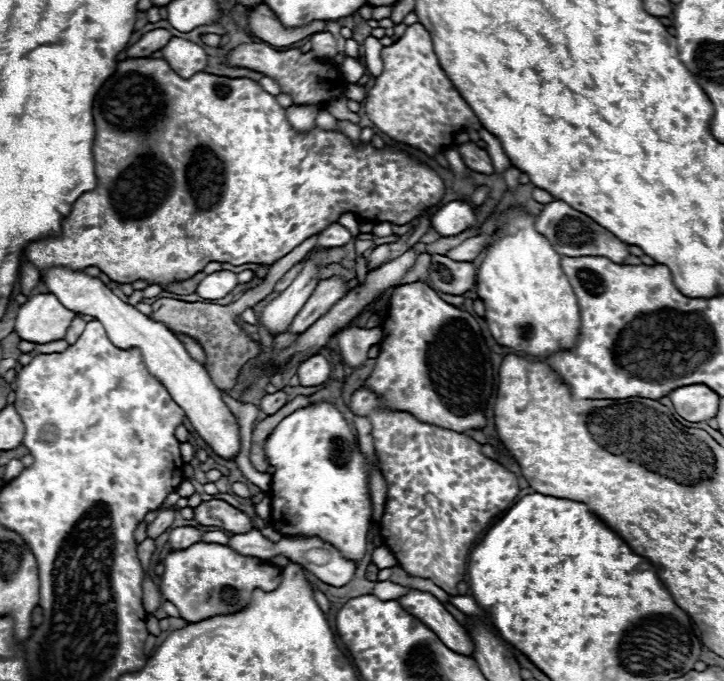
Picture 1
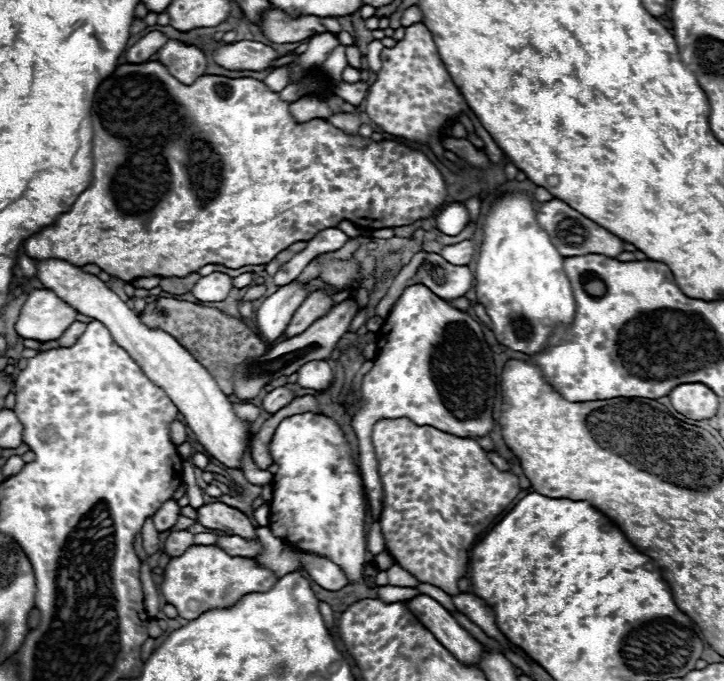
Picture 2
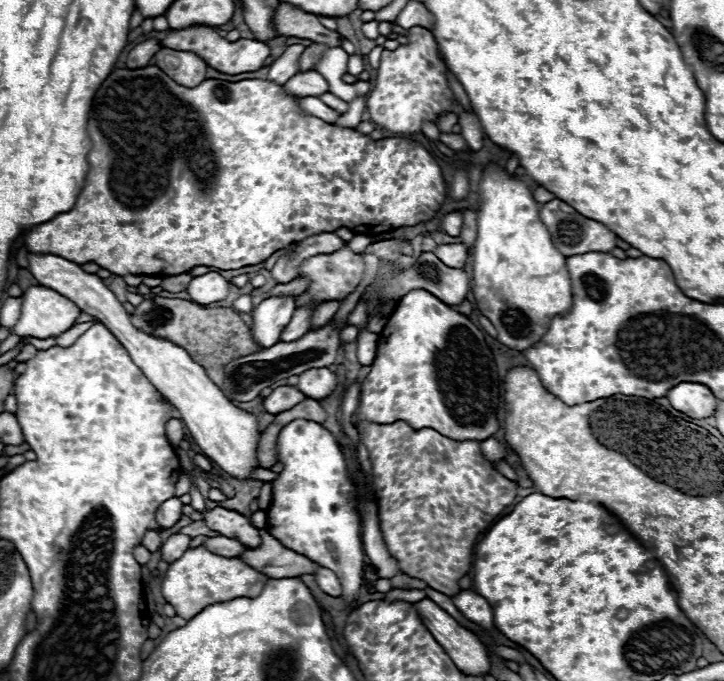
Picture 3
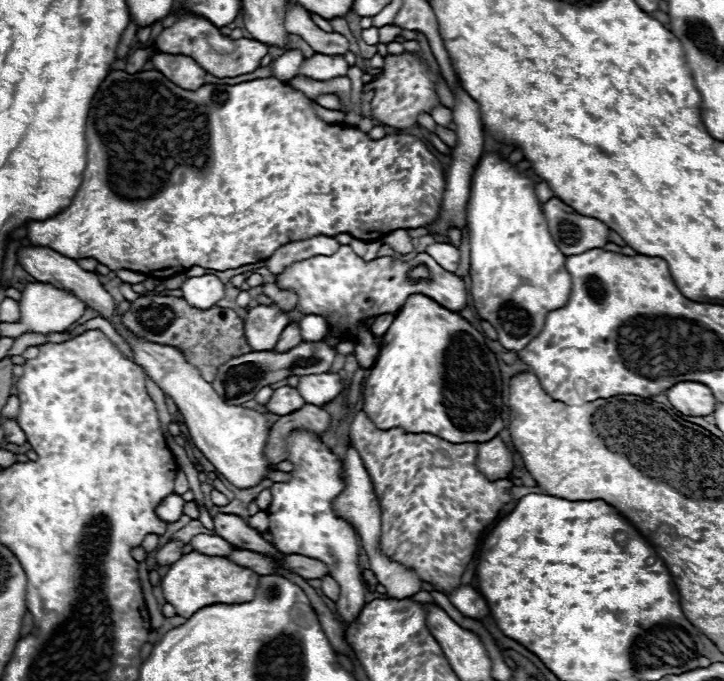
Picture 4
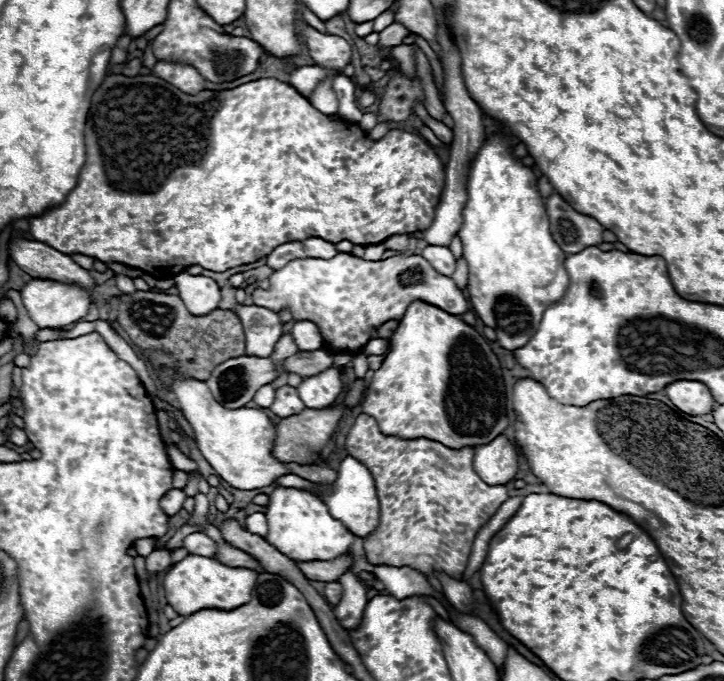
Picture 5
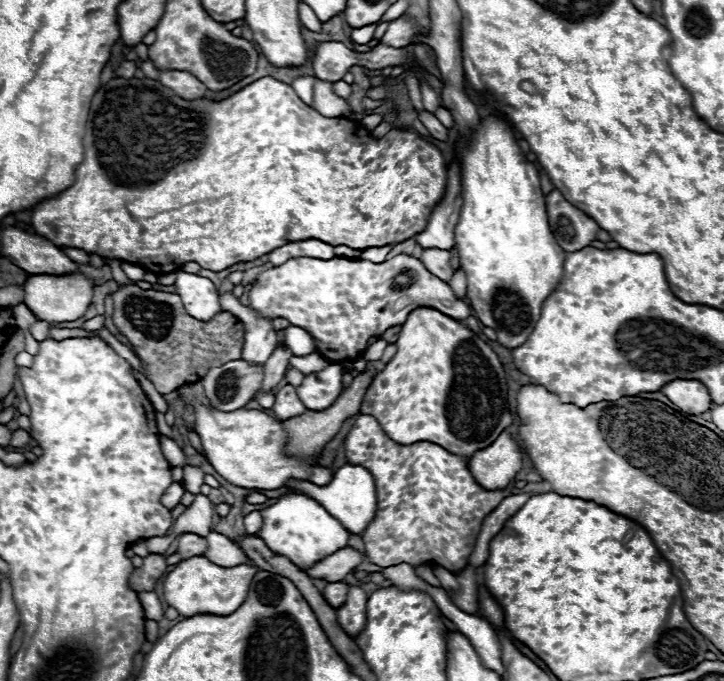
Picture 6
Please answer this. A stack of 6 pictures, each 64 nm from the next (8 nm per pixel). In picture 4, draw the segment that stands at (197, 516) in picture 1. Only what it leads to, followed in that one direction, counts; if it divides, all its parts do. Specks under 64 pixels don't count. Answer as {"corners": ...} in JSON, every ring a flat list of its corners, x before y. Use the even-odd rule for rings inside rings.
{"corners":[[216,514,214,518,214,530,216,534,222,534,228,542,234,542,234,546,242,550,258,550,264,554,276,554,276,550,260,536,258,530,250,528,248,522,236,514]]}

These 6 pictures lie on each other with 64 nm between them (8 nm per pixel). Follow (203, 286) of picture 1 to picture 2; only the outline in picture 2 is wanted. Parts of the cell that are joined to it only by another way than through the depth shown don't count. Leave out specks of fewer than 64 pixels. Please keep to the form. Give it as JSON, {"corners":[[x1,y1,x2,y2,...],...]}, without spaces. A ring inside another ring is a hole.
{"corners":[[212,272,212,274,208,274,196,282,196,286,192,288,192,294,200,302,220,302,228,296,228,292,232,288,234,288,232,278,228,274]]}

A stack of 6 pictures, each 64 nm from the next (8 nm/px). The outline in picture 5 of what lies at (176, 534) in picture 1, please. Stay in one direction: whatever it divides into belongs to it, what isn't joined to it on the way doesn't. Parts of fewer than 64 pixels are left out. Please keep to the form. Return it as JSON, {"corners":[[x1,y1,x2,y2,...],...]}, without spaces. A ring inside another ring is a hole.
{"corners":[[168,548,154,550,150,556,146,556,146,570,150,576,166,570,168,566,172,566,172,552]]}

